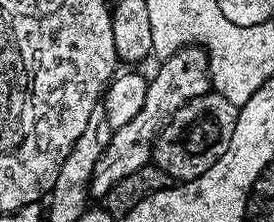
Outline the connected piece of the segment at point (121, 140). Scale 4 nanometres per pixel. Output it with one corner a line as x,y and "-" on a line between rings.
197,46
182,48
176,54
165,57
159,64
162,65
159,66
158,73
154,77
152,75
149,77
144,106
127,125
113,129
107,148
96,162
89,185
91,197
105,198
108,190
112,190
112,186
116,186
120,178
125,178
135,170
143,168
145,164
151,163
158,131
174,117
180,106
211,91
210,67
206,61
206,52
202,48

